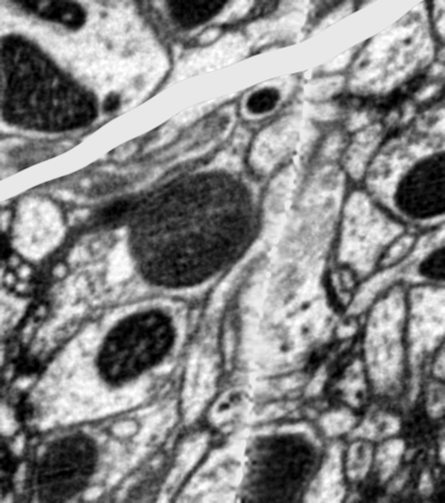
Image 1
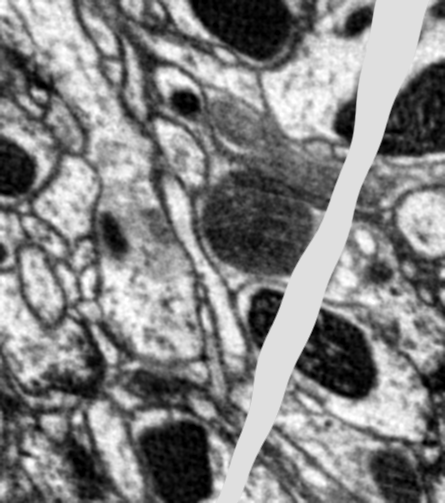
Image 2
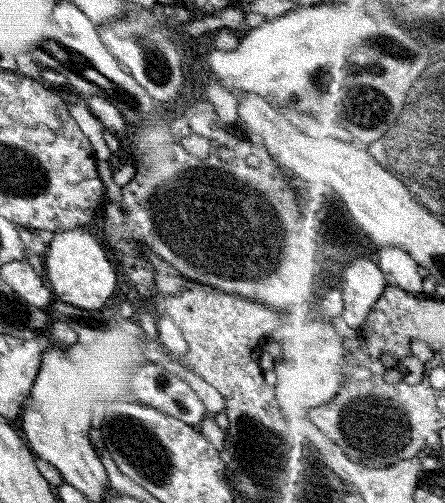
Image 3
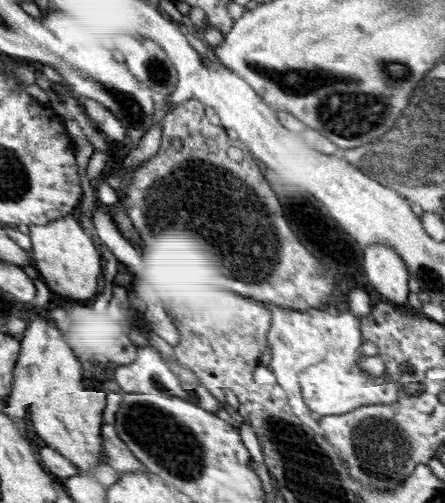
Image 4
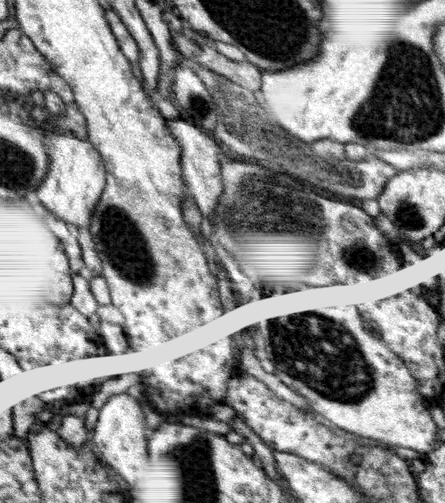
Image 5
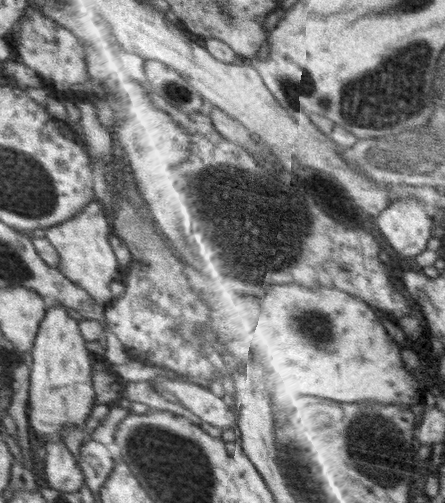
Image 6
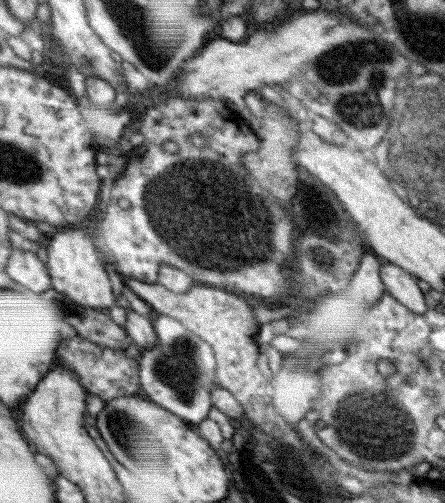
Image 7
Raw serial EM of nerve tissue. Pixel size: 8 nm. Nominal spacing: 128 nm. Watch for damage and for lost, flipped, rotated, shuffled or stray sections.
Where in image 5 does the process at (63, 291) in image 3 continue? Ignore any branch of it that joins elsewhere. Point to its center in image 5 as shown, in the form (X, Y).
(76, 177)

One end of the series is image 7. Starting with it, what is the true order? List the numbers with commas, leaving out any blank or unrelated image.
7, 3, 4, 6, 1, 2, 5

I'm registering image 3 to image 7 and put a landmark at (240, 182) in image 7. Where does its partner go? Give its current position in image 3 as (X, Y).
(239, 189)

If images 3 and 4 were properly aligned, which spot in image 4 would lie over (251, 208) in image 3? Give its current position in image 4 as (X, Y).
(234, 203)

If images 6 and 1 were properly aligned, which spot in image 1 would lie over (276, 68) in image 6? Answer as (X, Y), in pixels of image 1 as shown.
(159, 48)

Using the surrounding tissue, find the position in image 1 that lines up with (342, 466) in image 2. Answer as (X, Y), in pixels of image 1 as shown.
(117, 462)

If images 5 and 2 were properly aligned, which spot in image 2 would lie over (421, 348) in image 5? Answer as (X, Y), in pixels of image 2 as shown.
(434, 347)

